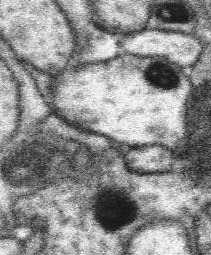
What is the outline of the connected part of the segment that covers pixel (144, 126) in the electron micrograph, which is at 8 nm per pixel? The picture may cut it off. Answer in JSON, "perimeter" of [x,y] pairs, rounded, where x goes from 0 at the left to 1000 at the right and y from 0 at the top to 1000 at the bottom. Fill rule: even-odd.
{"perimeter":[[[555,220],[536,231],[384,251],[351,243],[308,267],[246,341],[251,420],[265,447],[327,490],[384,510],[493,529],[531,553],[592,561],[611,576],[773,569],[839,616],[886,561],[886,404],[910,357],[891,282],[777,224]]]}

